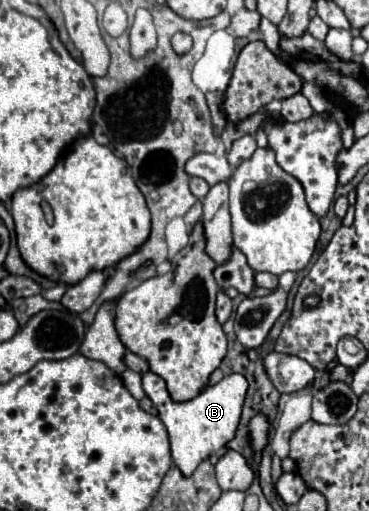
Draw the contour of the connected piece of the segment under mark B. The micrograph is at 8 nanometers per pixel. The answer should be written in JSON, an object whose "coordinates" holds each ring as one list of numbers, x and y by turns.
{"coordinates":[[154,372,142,374,142,384,144,384,146,396,158,408,160,420,168,428,172,458,174,458,174,464,184,472,184,476,190,476,202,460,206,460,212,452,224,448,234,438,240,422,240,414,242,414,244,394,248,388,248,382,242,374,224,376,218,384,210,386,202,394,186,402,174,402,166,390,166,382]]}

